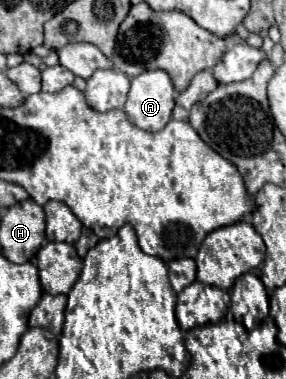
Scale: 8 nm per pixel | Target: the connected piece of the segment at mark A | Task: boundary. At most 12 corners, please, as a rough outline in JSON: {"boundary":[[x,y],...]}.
{"boundary":[[164,70],[132,78],[128,120],[162,130],[174,108]]}

